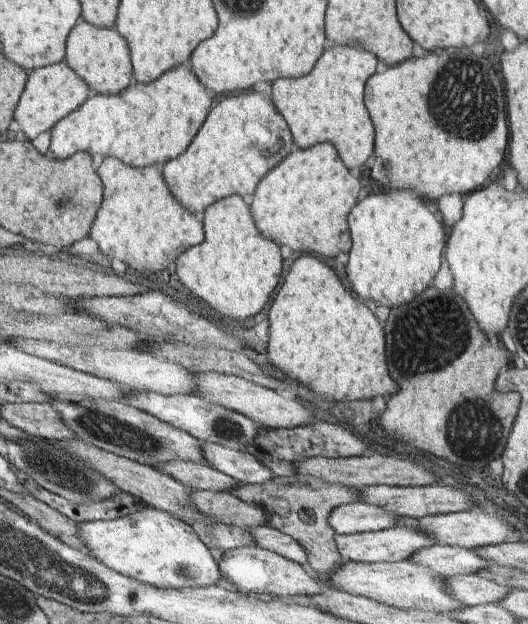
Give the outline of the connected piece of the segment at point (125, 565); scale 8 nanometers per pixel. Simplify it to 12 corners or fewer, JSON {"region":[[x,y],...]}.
{"region":[[140,507],[79,523],[88,553],[159,588],[222,577],[187,521]]}

